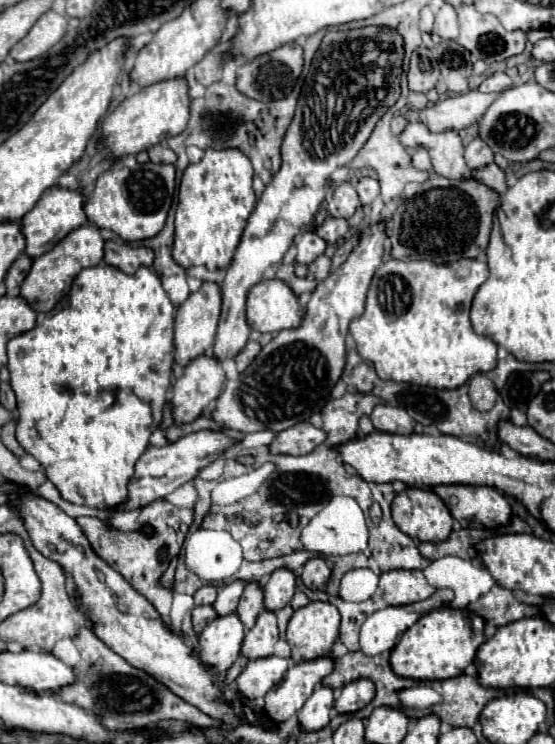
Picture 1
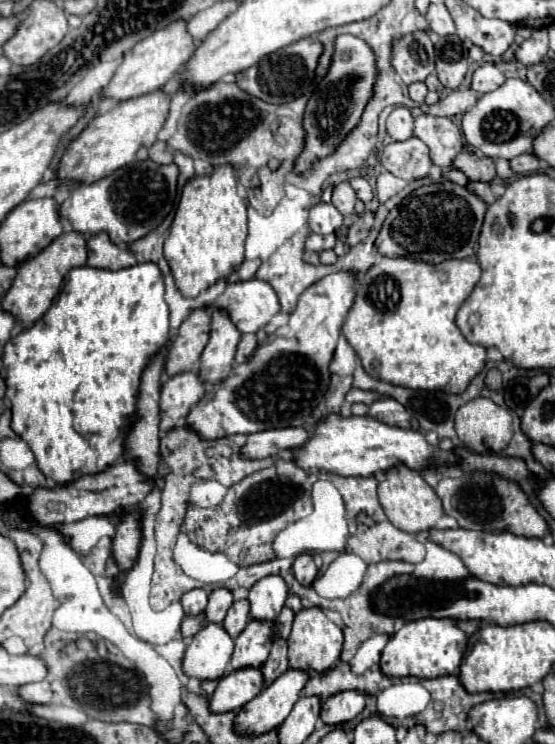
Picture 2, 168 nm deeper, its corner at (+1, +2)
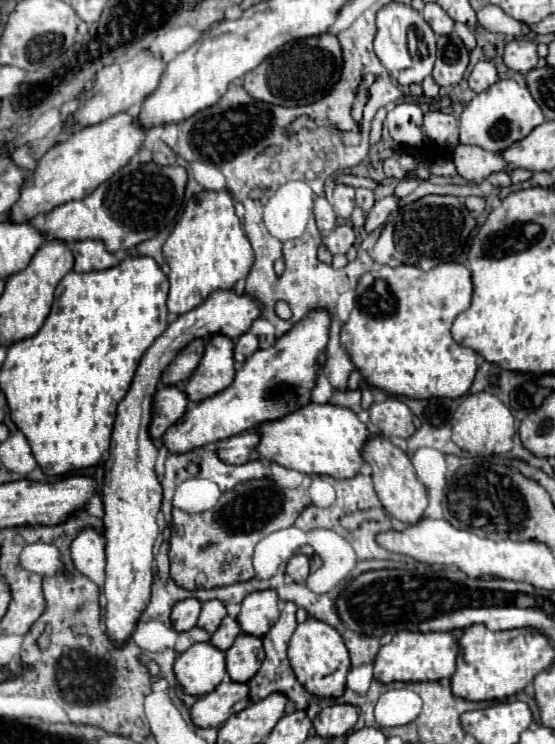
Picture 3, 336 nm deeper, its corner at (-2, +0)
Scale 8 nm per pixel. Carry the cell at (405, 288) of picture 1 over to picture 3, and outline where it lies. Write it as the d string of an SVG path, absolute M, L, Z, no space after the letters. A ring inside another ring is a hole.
M453 261L441 263L429 271L423 271L415 265L399 265L397 269L391 269L389 265L377 267L383 269L373 269L359 279L355 289L355 307L349 321L341 329L341 345L351 351L351 361L369 385L375 385L393 395L411 399L463 397L477 373L477 353L469 347L461 347L453 339L451 325L455 317L471 303L471 271L464 264Z

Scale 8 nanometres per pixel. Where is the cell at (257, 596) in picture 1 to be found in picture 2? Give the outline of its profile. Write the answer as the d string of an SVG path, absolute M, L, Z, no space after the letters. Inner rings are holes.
M242 599L242 601L236 601L236 603L228 609L228 615L226 615L226 619L222 621L222 627L224 627L224 631L234 639L234 637L240 635L240 631L246 627L248 621L250 621L248 601Z

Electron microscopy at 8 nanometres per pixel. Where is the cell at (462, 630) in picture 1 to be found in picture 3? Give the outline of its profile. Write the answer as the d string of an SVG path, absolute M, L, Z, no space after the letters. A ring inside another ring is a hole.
M397 631L391 643L383 645L375 657L375 679L381 683L393 681L439 681L443 677L451 677L455 673L459 643L451 633L429 631L429 633L413 633L413 631Z

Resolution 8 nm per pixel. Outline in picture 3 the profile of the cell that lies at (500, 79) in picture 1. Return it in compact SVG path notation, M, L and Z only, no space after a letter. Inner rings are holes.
M481 61L473 67L471 75L469 75L469 87L475 91L475 93L481 93L485 89L489 89L495 81L499 81L499 75L497 75L497 69L491 61Z

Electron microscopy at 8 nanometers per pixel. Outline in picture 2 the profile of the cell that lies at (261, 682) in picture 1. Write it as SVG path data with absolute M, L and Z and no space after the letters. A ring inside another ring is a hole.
M238 669L228 677L220 679L208 705L212 713L240 711L248 701L252 701L264 687L264 679L258 669Z

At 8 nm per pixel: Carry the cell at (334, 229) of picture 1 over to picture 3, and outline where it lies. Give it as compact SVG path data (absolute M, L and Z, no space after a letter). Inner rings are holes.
M317 197L315 199L315 219L317 219L317 227L321 233L329 233L331 229L337 227L337 215L333 211L333 205L325 199L325 197Z

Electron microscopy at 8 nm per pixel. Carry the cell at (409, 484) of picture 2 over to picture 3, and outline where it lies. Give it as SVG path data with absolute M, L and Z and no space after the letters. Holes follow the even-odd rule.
M375 435L367 441L367 445L363 449L363 457L373 467L371 477L373 477L375 493L377 493L383 509L387 511L387 515L399 519L405 525L419 523L429 505L429 495L427 495L425 485L417 479L415 467L411 465L409 457L399 447L395 447L389 439L379 437L379 435Z

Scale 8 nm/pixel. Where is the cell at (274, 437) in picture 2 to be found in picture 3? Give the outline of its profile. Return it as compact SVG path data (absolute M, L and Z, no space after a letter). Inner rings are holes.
M247 431L243 435L235 435L227 439L227 445L219 449L219 457L229 465L243 465L255 453L261 437L257 431Z

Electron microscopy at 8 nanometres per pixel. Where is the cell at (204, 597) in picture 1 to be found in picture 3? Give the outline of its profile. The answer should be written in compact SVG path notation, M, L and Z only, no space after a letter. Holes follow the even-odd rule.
M189 597L189 599L179 601L179 603L173 607L173 613L171 613L173 627L175 627L177 631L189 631L189 629L193 629L193 627L197 625L199 613L201 613L201 601L199 601L199 599Z

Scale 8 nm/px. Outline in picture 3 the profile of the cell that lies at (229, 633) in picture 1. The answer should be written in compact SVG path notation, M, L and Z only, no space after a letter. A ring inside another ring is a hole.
M195 643L175 661L175 675L185 693L205 695L225 677L225 653L213 643Z

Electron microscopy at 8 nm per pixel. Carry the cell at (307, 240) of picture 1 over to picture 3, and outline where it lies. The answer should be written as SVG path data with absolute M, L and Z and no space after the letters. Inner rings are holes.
M339 225L331 233L323 237L323 245L335 255L335 253L347 253L347 249L353 245L355 233L349 225Z

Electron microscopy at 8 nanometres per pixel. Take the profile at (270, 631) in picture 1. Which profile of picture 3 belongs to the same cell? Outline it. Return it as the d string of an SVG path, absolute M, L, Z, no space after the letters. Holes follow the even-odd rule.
M241 633L231 649L225 651L227 655L227 673L233 681L247 683L263 663L263 641L261 637Z

